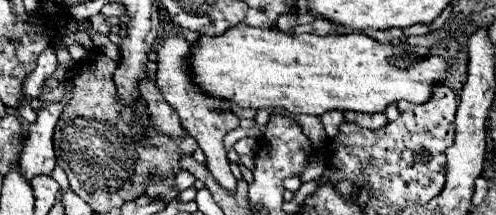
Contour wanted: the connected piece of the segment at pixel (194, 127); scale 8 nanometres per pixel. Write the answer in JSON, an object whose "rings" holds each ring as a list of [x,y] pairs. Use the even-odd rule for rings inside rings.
{"rings":[[[167,24],[169,28],[169,36],[163,38],[157,46],[157,54],[159,54],[159,62],[157,62],[157,88],[163,94],[165,102],[179,114],[181,118],[181,126],[183,130],[193,136],[199,144],[199,148],[203,150],[205,158],[207,158],[207,168],[213,174],[213,178],[229,192],[235,192],[237,188],[237,180],[231,172],[229,160],[227,160],[227,152],[223,146],[223,138],[227,132],[235,130],[239,126],[239,118],[233,116],[231,112],[231,104],[227,100],[217,100],[211,96],[205,96],[191,80],[189,76],[189,68],[187,68],[187,52],[189,52],[189,42],[185,38],[181,38],[175,32],[173,24]]]}

